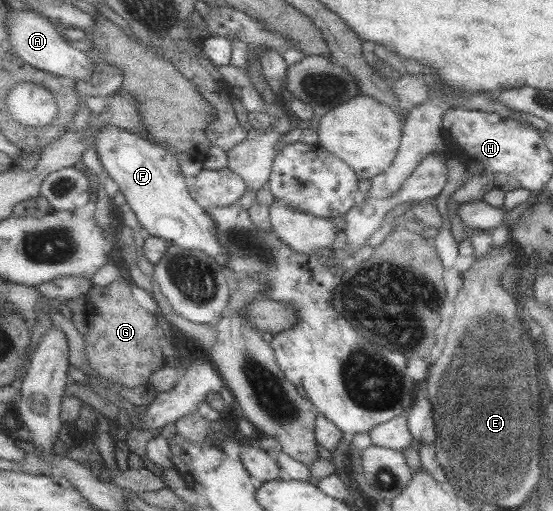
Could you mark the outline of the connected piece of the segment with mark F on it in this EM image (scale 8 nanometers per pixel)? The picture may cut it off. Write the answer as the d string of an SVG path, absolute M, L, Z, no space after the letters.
M115 124L103 126L100 132L94 135L94 143L96 143L95 149L103 169L119 185L120 192L134 211L141 227L145 229L146 235L166 239L171 244L180 245L190 250L206 251L212 258L218 259L223 267L226 267L229 254L216 236L216 223L212 221L207 210L193 199L191 192L197 194L197 190L190 187L191 180L183 175L173 150L167 145L153 140L149 141L146 137Z

